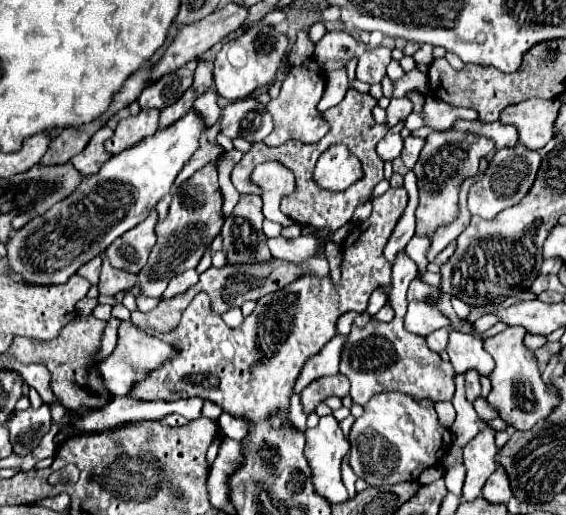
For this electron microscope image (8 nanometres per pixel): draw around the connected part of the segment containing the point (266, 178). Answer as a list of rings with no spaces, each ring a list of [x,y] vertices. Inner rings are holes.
[[[260,164],[256,166],[252,180],[262,188],[264,216],[282,226],[294,224],[288,216],[280,212],[282,196],[294,192],[294,174],[288,168],[282,168],[282,164]]]

